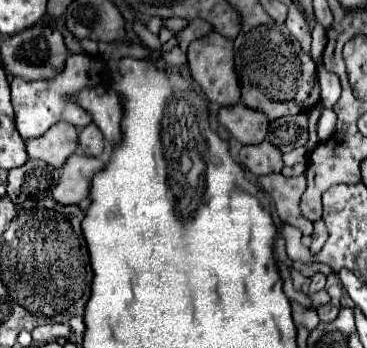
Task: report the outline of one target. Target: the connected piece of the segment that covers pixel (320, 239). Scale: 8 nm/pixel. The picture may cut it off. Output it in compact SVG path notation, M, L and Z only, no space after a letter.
M316 221L316 223L314 223L314 233L312 233L312 245L310 245L310 251L316 255L316 253L324 247L326 239L328 239L328 229L326 229L324 221Z

